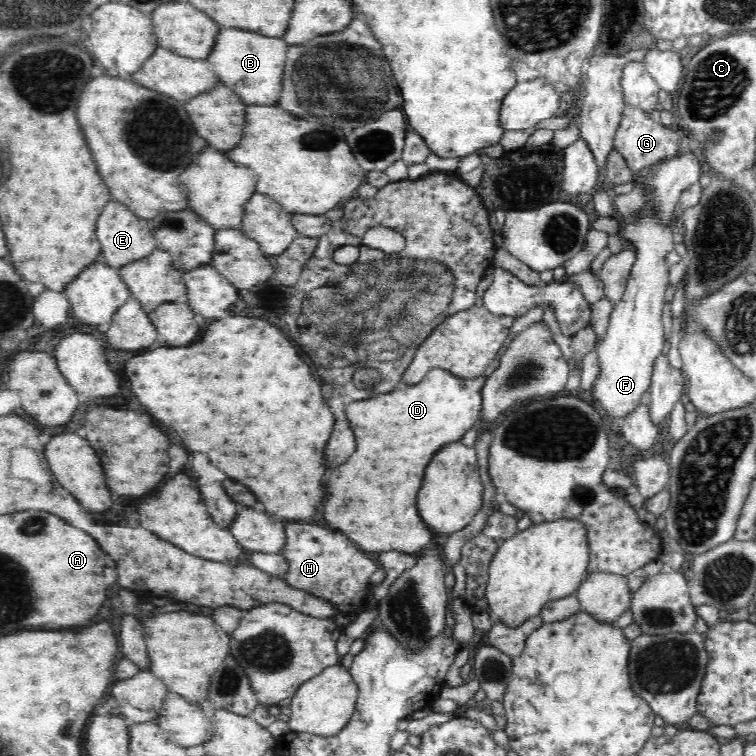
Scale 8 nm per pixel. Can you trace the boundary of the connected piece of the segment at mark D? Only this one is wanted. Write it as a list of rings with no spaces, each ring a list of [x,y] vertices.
[[[435,368],[430,369],[418,384],[398,386],[387,394],[346,405],[347,418],[356,434],[358,448],[348,458],[348,462],[326,474],[326,490],[330,492],[330,498],[324,506],[324,520],[354,540],[360,551],[372,554],[388,551],[409,553],[426,548],[431,543],[432,532],[422,520],[416,500],[418,484],[422,484],[418,482],[422,480],[422,468],[427,467],[430,452],[434,452],[434,448],[448,443],[460,443],[468,430],[481,420],[482,387],[486,379],[459,378],[451,372]]]

